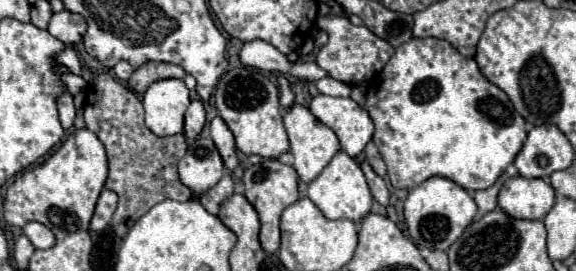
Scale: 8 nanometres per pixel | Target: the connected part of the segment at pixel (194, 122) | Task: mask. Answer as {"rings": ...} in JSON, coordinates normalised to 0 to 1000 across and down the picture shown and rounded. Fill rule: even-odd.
{"rings":[[[345,365],[332,373],[325,417],[321,417],[321,506],[339,513],[356,461],[356,395]]]}

